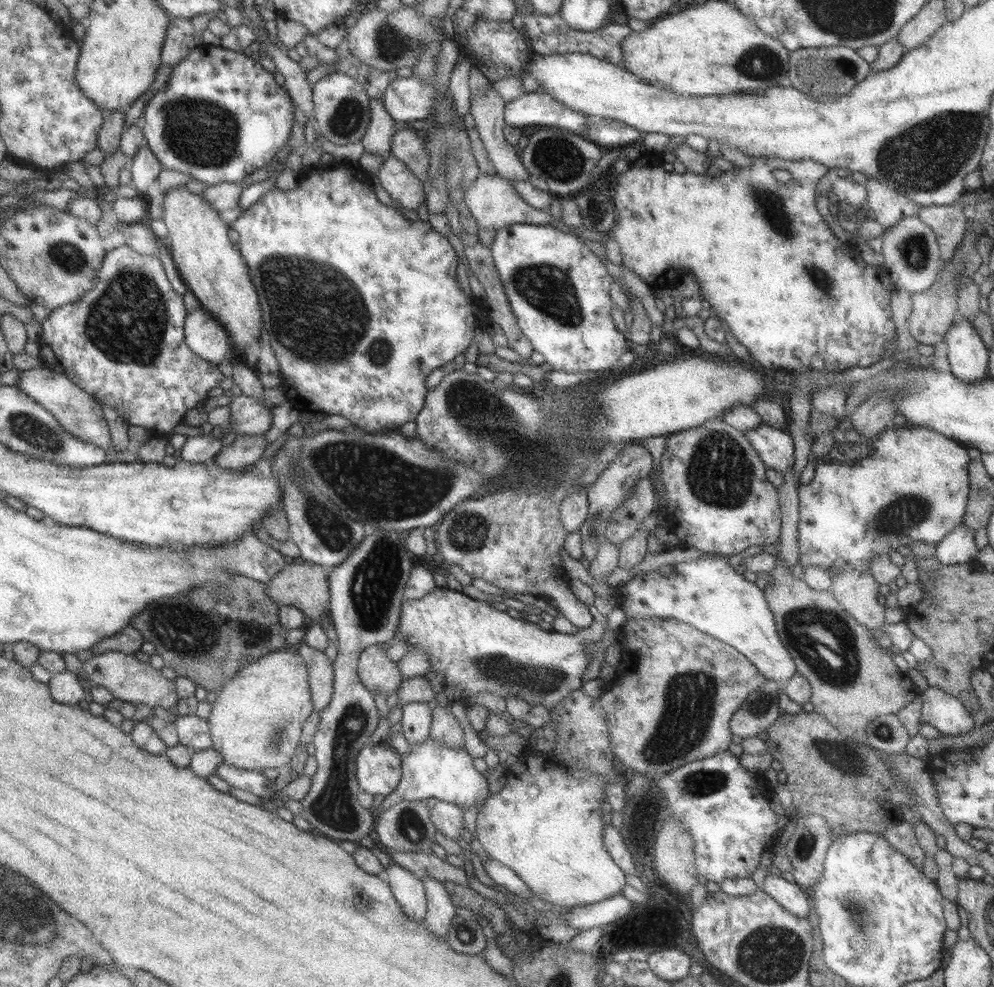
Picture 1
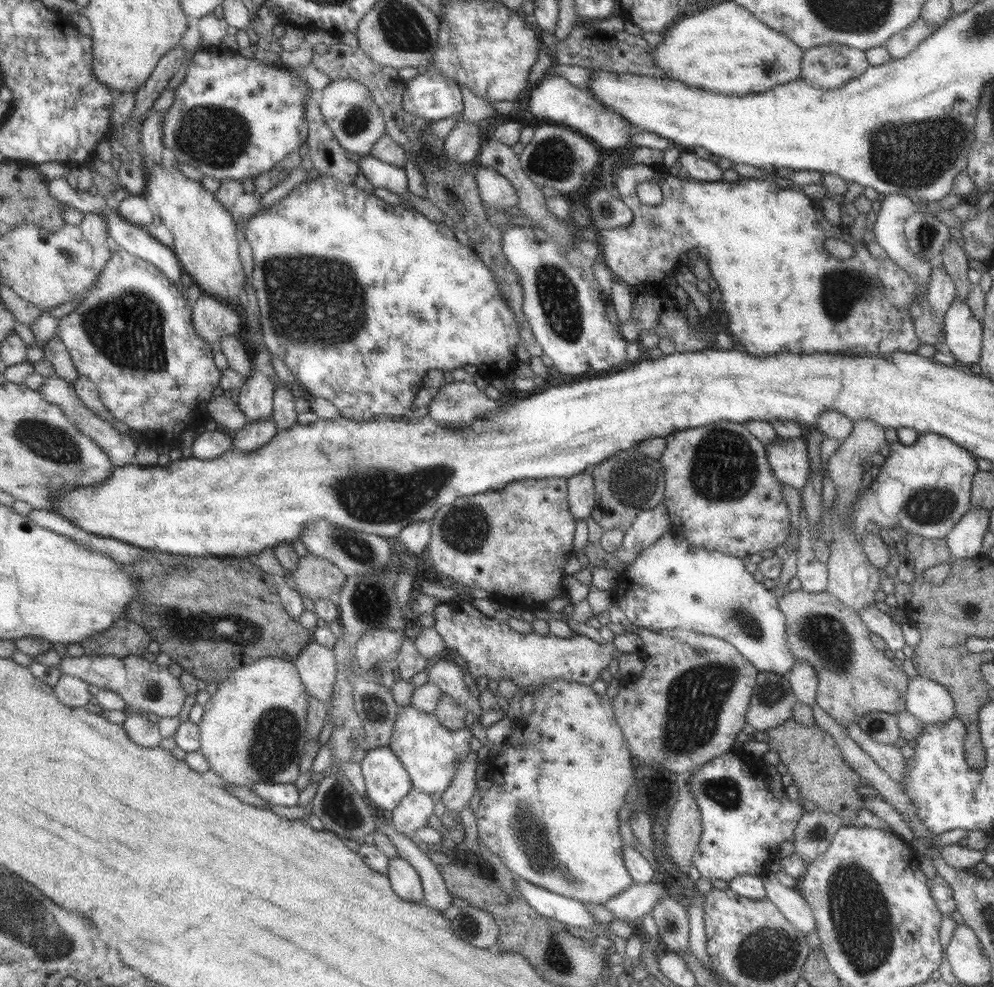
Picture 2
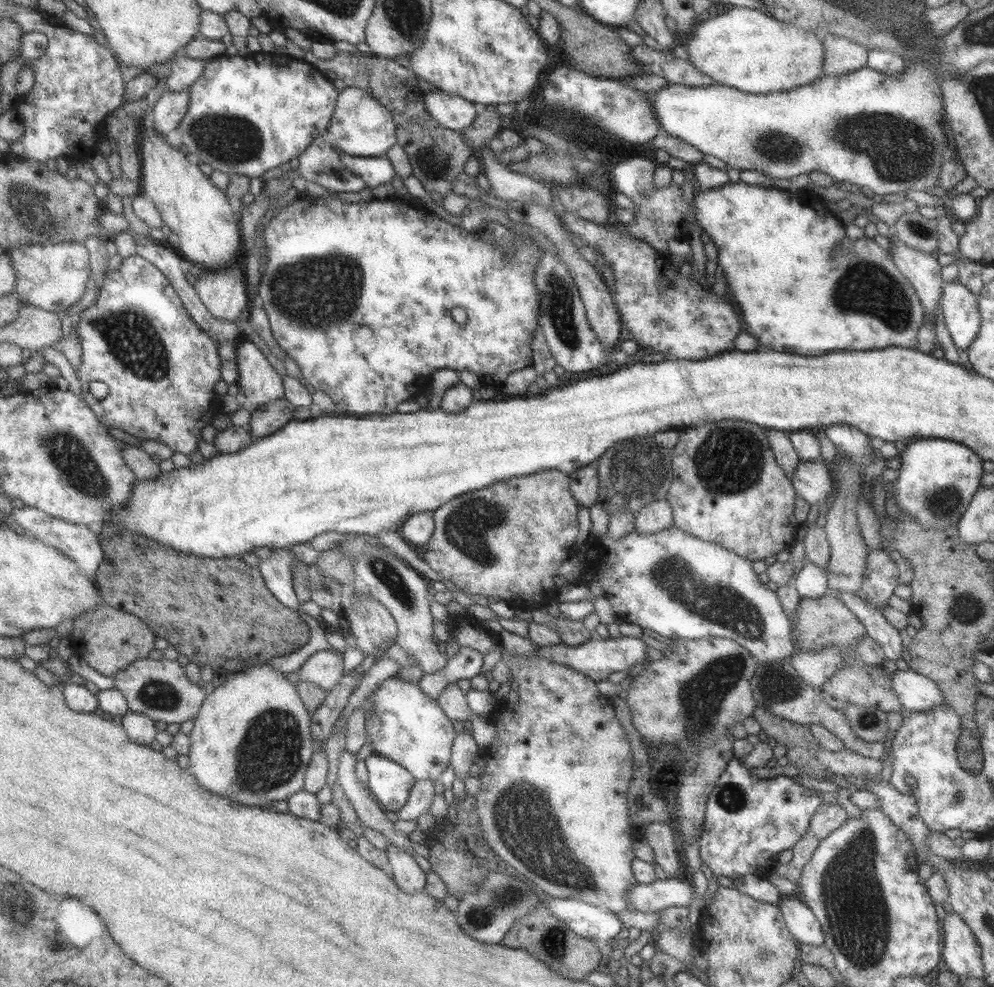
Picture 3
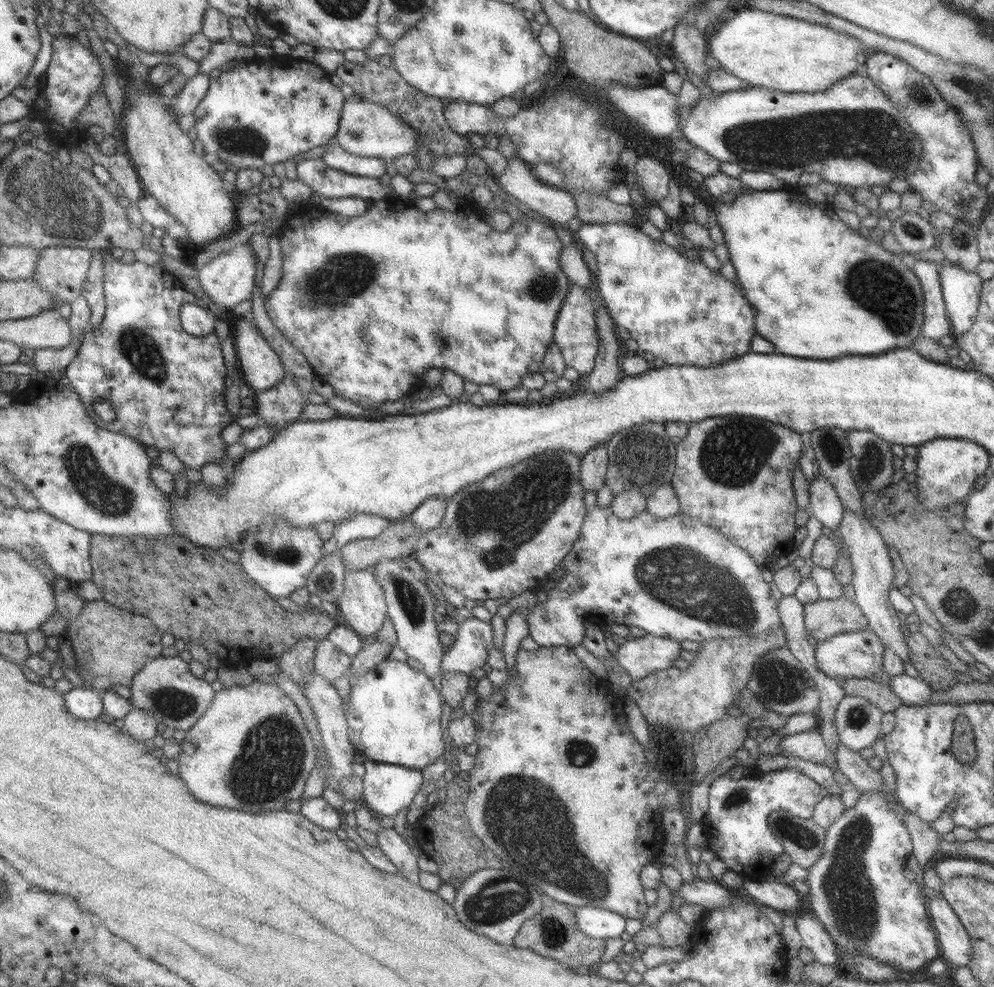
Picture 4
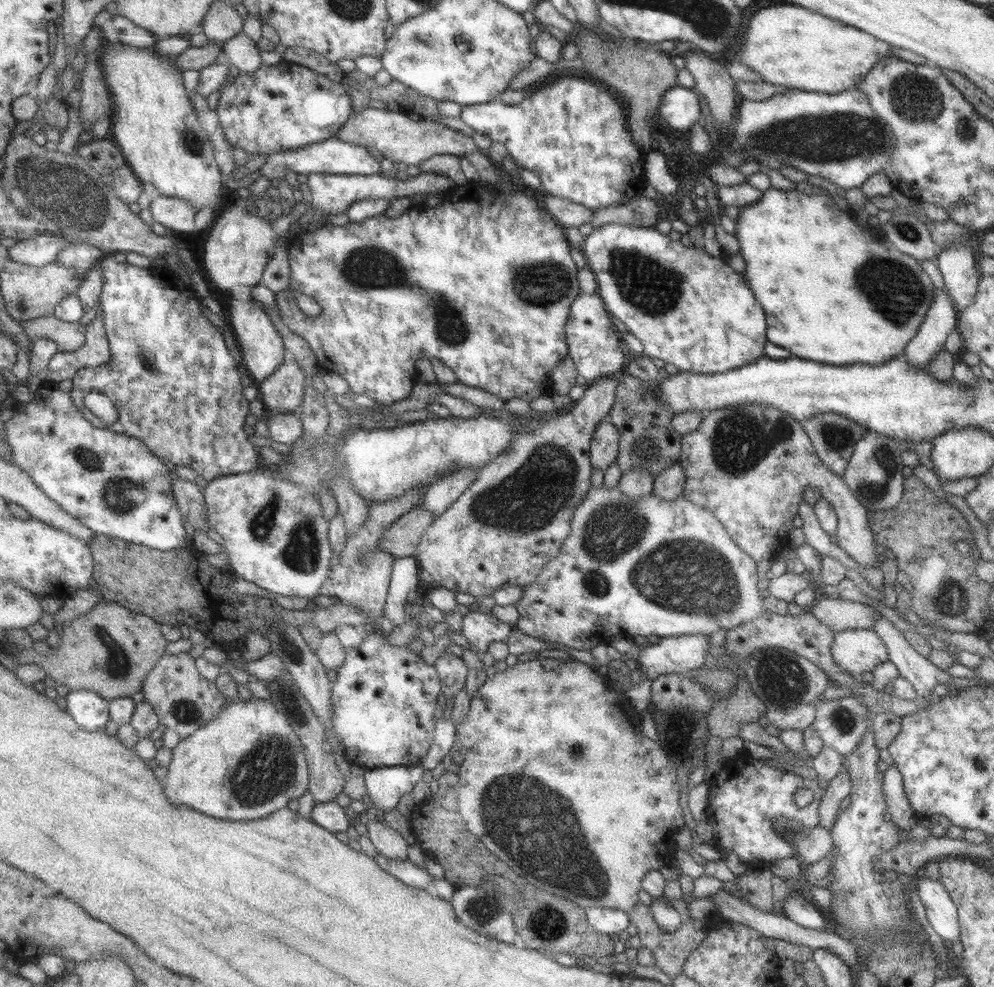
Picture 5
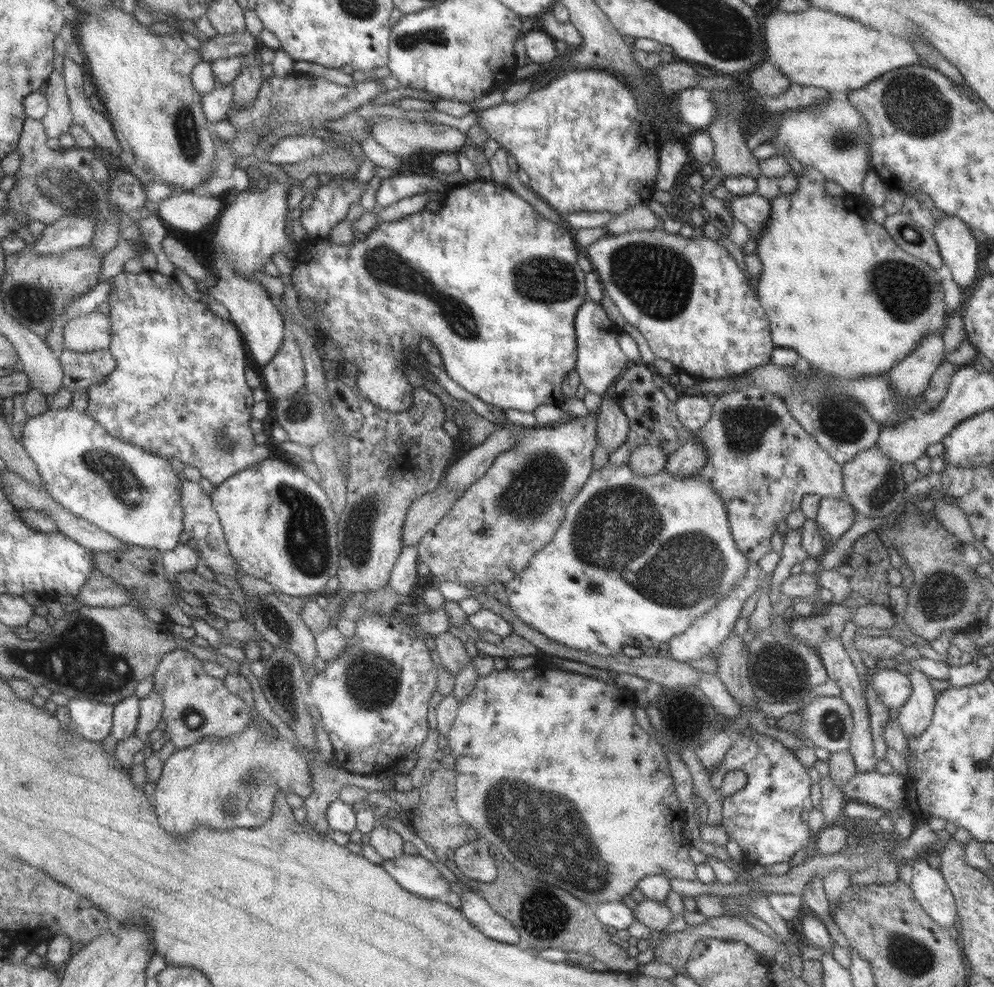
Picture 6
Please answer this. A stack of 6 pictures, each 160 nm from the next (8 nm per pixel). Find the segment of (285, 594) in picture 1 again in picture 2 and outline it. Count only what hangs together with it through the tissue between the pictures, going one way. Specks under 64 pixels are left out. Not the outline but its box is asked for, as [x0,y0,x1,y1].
[285,554,346,602]

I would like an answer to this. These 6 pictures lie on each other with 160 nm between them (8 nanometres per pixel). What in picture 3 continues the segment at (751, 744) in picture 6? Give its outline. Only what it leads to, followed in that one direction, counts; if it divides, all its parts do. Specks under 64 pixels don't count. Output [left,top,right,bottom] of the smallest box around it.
[697,757,821,879]

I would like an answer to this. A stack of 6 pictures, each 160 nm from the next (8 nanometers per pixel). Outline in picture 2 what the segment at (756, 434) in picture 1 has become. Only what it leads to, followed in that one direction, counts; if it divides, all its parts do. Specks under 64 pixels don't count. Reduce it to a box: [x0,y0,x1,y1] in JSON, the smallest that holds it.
[764,437,811,491]

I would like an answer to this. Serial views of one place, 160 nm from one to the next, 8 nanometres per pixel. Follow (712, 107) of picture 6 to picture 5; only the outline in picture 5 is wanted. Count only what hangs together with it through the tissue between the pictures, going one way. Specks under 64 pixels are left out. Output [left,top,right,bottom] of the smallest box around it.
[657,86,699,130]

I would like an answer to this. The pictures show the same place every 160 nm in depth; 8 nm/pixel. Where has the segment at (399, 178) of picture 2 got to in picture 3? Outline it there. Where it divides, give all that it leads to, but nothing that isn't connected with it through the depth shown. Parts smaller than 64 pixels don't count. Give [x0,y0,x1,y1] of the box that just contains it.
[340,152,395,189]

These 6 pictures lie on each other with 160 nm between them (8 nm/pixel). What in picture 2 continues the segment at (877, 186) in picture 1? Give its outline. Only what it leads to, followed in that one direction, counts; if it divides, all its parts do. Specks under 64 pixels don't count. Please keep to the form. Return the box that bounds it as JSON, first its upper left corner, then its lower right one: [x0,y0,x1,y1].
[872,194,933,285]

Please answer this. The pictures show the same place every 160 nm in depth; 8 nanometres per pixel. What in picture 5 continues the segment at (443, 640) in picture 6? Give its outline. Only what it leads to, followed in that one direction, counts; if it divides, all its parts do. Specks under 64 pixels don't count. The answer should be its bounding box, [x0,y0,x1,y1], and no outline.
[432,651,468,700]

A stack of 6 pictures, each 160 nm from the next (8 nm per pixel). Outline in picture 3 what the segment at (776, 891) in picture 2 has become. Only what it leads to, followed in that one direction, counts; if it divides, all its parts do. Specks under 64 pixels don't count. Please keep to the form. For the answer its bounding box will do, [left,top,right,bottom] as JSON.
[778,894,824,945]

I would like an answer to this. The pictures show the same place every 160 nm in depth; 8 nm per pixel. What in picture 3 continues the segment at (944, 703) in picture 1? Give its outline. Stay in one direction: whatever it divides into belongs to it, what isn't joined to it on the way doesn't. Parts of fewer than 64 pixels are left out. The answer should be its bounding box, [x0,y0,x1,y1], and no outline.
[890,665,944,712]

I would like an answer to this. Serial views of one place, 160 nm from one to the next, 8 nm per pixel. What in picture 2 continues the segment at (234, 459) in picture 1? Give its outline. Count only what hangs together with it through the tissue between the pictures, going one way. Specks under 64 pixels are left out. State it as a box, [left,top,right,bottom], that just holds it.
[232,419,276,452]

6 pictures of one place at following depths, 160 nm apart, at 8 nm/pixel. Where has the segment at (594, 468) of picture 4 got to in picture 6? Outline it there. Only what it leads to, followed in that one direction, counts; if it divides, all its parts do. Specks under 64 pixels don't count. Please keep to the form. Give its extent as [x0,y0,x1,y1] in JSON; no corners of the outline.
[596,392,629,453]

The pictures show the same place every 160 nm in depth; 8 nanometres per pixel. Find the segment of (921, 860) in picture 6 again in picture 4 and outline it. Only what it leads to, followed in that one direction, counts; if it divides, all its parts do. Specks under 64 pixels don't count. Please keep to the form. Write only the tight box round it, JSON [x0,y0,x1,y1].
[926,896,971,967]

